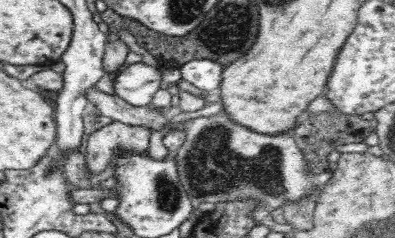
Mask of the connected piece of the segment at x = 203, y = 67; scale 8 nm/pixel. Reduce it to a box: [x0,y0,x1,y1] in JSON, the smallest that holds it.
[175,60,224,91]

